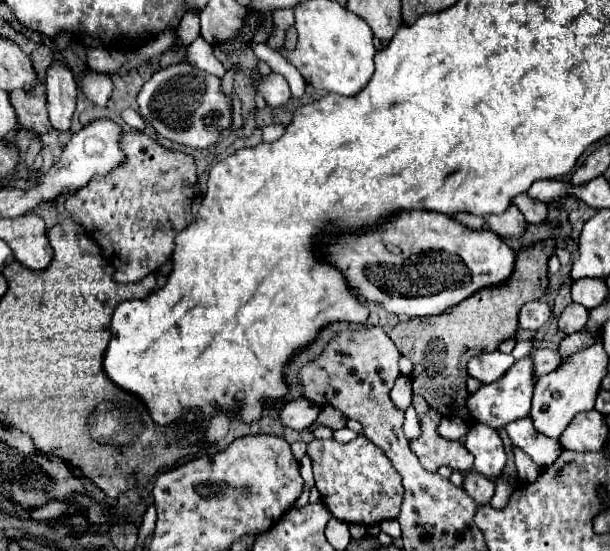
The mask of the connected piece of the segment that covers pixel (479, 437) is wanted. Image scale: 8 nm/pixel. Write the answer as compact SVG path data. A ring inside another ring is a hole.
M475 424L465 438L465 446L475 456L473 470L489 480L497 478L507 466L505 446L498 432L495 432L491 426Z

